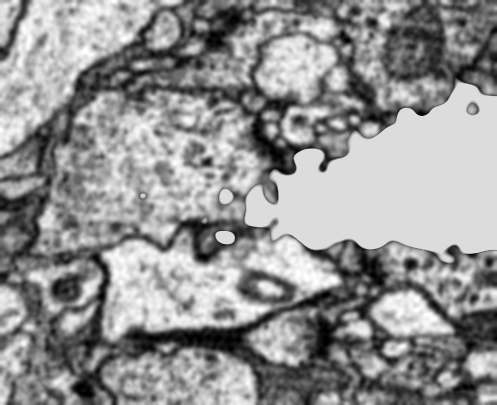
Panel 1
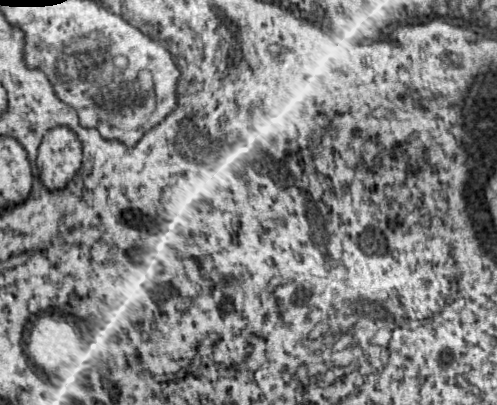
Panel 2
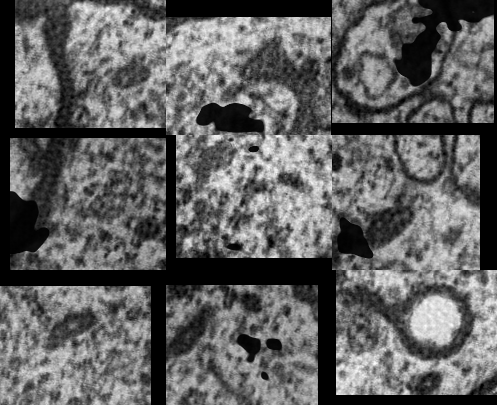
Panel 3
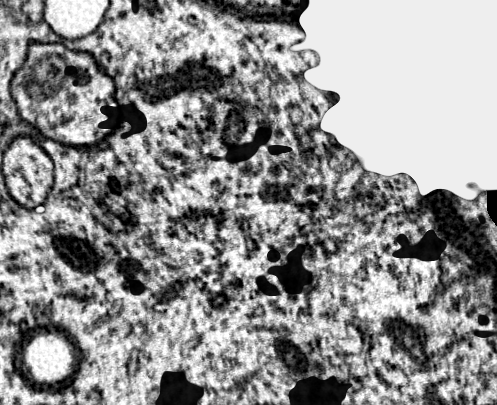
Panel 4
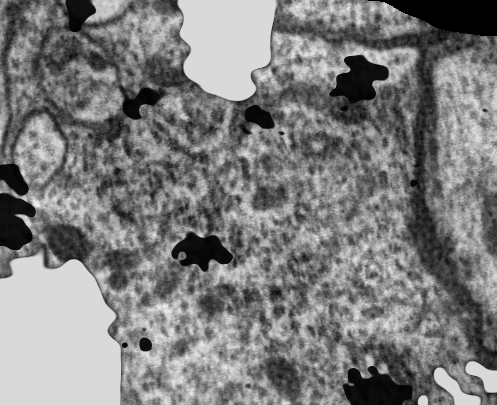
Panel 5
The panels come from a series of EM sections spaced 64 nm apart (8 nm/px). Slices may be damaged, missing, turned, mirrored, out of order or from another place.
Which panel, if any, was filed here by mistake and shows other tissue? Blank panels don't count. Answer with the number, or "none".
1

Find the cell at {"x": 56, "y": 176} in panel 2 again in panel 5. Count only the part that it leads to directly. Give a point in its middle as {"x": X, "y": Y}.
{"x": 38, "y": 153}

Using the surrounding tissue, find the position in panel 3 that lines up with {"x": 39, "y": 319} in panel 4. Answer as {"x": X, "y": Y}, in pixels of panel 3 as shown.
{"x": 446, "y": 280}

